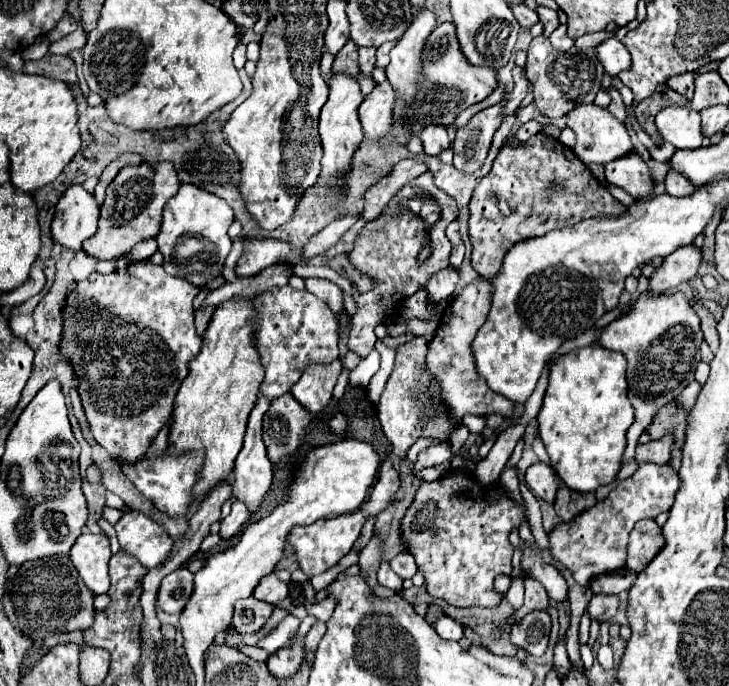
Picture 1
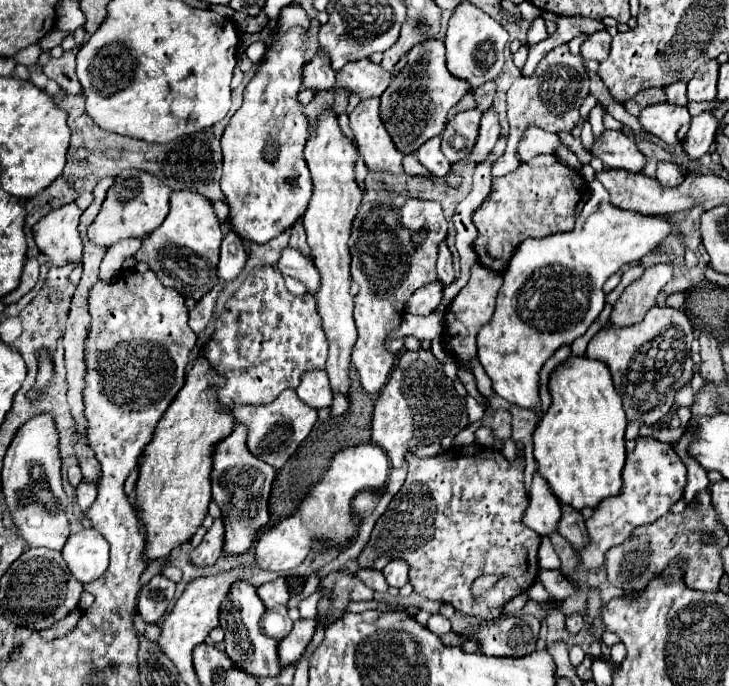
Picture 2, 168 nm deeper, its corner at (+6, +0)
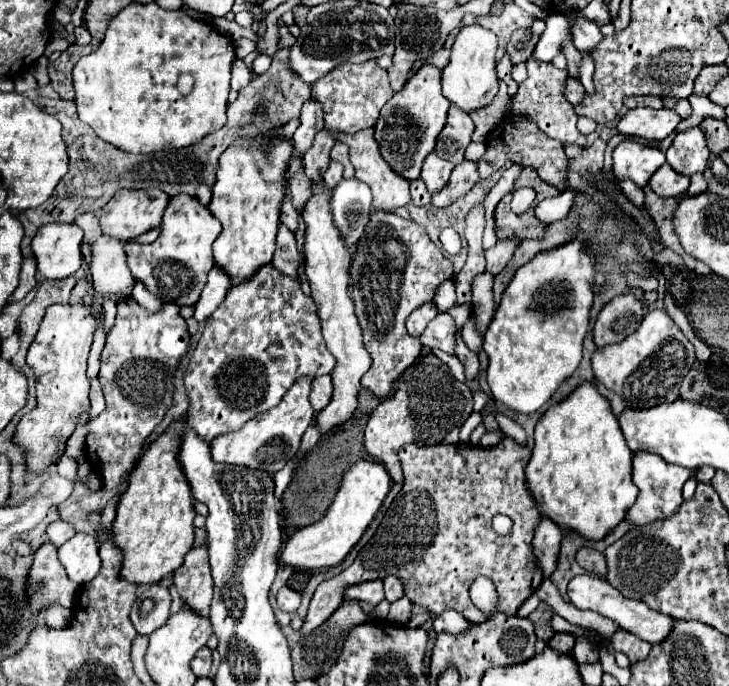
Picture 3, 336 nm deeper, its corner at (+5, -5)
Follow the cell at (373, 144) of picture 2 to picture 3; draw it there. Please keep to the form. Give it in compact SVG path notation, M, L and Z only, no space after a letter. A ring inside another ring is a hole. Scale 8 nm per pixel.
M362 129L354 135L344 135L344 137L339 137L339 133L335 132L334 137L350 147L350 161L352 161L354 171L356 171L354 175L360 181L370 185L370 189L372 189L372 209L374 211L394 213L394 209L406 207L410 203L410 191L408 191L406 179L398 179L398 175L394 175L394 171L390 171L390 167L386 167L386 161L382 159L382 155L378 151L378 143L374 139L372 129Z

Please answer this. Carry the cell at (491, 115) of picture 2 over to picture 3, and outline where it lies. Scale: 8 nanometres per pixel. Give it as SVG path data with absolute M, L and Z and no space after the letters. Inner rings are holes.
M472 161L458 163L454 167L446 187L432 197L432 205L438 207L438 209L444 209L444 207L452 205L458 197L466 195L474 187L476 181L478 181L478 167L476 167L476 163L472 163Z

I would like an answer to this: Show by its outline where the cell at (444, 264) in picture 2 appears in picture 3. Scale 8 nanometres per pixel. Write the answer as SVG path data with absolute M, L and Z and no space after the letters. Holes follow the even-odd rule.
M452 279L442 283L442 287L438 287L438 291L434 293L434 305L438 311L448 311L450 307L456 305L456 291Z

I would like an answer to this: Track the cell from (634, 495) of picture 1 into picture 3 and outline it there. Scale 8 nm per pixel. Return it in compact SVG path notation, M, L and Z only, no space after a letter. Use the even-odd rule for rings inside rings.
M646 451L642 455L634 455L632 479L638 485L640 495L638 495L634 507L630 507L626 519L632 525L642 525L642 523L650 523L654 519L662 519L662 517L674 515L674 511L678 511L678 507L682 503L682 485L686 483L686 479L690 475L692 475L690 469L666 463L664 459L658 459L658 455L650 455Z

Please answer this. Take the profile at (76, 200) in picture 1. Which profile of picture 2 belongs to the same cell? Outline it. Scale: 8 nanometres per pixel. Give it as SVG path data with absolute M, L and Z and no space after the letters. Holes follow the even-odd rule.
M71 202L53 210L33 226L35 244L43 254L49 256L53 266L81 262L83 242L77 230L81 214L83 210Z

